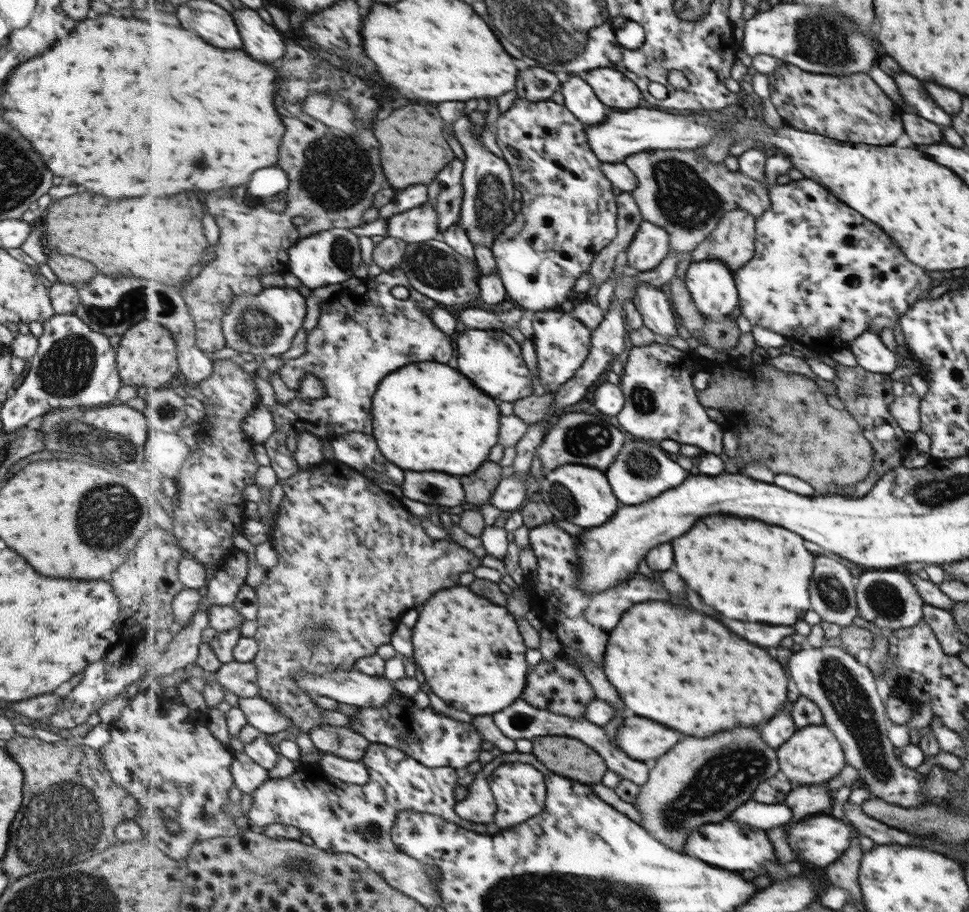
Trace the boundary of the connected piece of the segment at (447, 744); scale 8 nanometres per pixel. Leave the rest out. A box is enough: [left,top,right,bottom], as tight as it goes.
[349,696,483,771]

